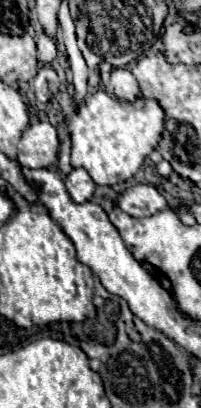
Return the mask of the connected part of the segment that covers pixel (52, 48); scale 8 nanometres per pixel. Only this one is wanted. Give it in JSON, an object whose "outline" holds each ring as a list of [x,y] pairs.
{"outline":[[[36,25],[36,45],[38,45],[38,59],[42,63],[50,63],[56,59],[56,45],[54,41],[42,31],[40,25]]]}

